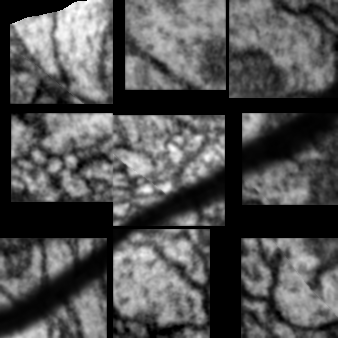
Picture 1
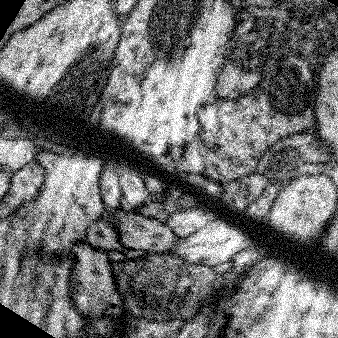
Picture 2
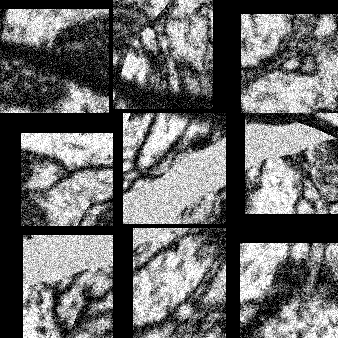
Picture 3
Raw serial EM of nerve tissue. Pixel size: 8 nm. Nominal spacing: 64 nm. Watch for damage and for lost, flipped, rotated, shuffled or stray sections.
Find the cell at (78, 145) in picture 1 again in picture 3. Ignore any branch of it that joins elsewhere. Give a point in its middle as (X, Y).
(285, 99)

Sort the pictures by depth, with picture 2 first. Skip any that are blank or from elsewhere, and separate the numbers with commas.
2, 3, 1

